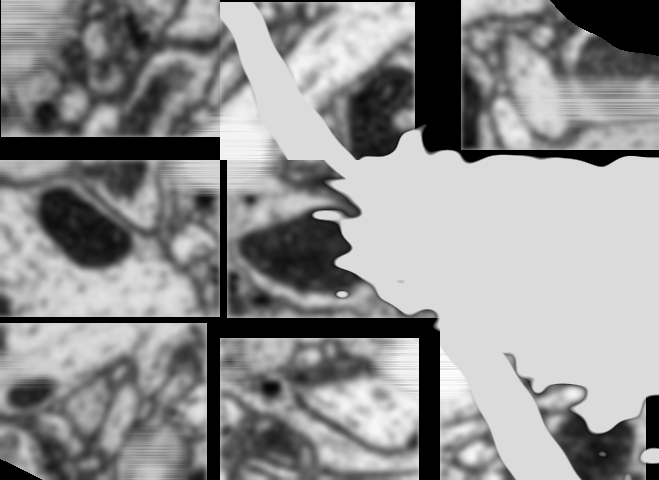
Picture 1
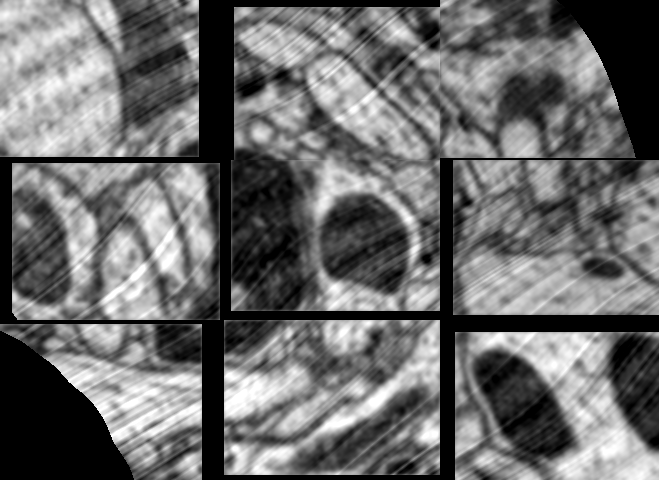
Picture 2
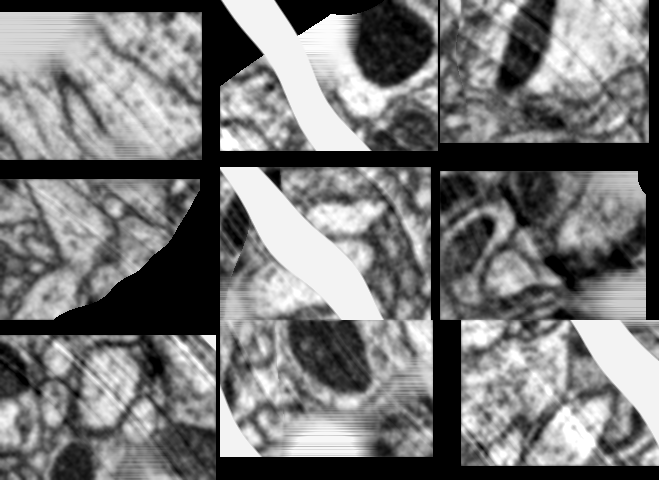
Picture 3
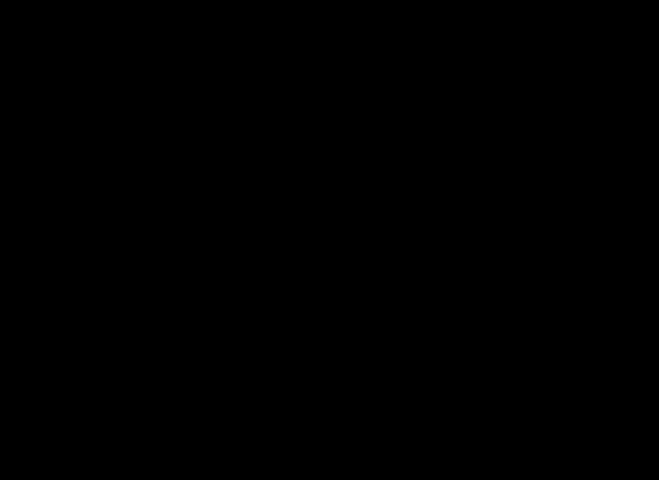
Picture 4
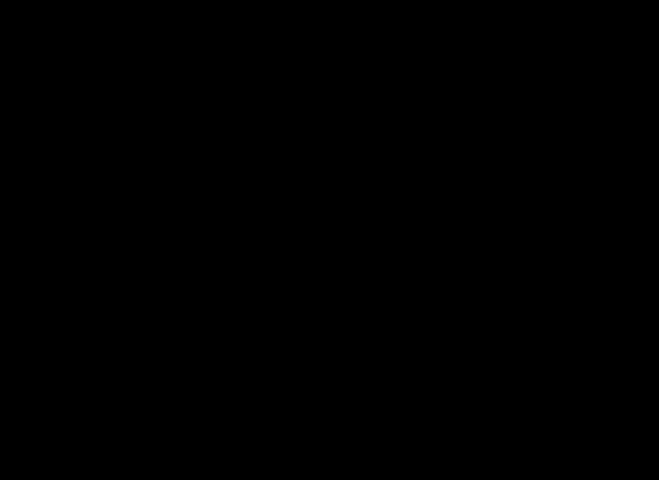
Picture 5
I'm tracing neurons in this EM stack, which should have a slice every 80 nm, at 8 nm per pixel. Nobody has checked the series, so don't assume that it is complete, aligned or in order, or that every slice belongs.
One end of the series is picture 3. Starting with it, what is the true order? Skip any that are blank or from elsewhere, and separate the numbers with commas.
3, 1, 2

